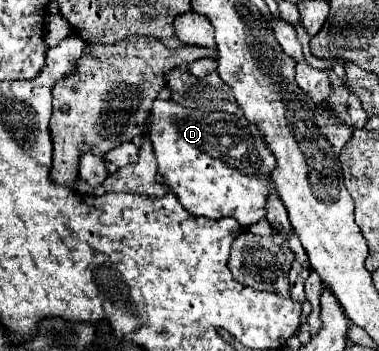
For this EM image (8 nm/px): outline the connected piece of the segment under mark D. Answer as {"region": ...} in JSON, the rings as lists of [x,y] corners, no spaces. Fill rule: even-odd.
{"region":[[[155,99],[145,121],[145,133],[153,145],[157,157],[157,171],[167,179],[181,205],[193,213],[209,219],[235,217],[239,225],[249,227],[265,217],[265,197],[271,191],[269,173],[275,167],[275,157],[265,147],[261,133],[255,125],[247,123],[241,111],[237,113],[201,113],[197,109],[185,109],[171,99]]]}

